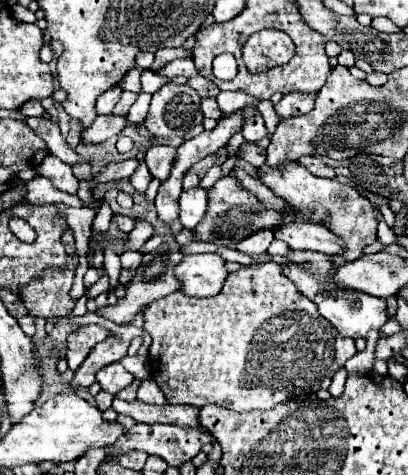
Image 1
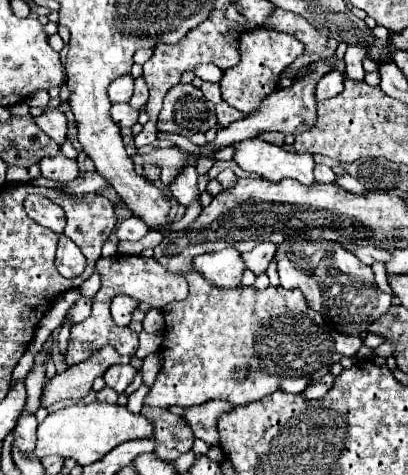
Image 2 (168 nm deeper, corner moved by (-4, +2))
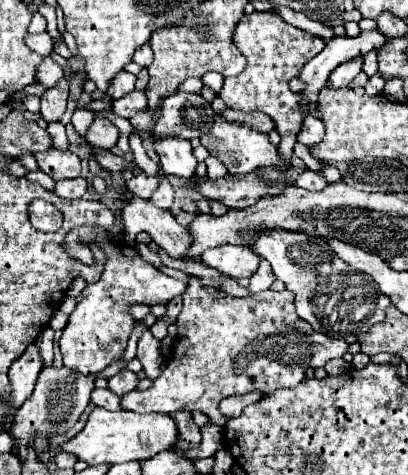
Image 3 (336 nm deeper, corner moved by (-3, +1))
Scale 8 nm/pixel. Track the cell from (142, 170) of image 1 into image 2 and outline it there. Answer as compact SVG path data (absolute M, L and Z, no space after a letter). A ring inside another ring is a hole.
M214 9L204 23L200 23L196 29L192 29L192 33L182 37L176 45L156 45L152 59L144 63L144 79L150 89L150 99L144 109L150 113L150 119L144 125L144 129L134 137L136 145L150 145L152 141L156 141L156 131L158 131L156 119L162 109L162 99L168 93L168 89L172 89L174 85L180 83L180 75L184 71L192 71L194 65L198 65L198 63L214 63L224 71L238 65L240 53L238 53L238 43L234 41L234 35L230 33L232 27L236 27L236 23L224 19L224 13Z

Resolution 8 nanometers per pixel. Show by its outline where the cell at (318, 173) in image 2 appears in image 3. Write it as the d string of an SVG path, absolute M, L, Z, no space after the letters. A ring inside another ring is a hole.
M303 170L299 174L299 178L295 180L295 186L311 190L311 192L319 192L319 190L323 190L327 186L327 180L325 180L323 174L317 174L317 172L311 172L311 170Z

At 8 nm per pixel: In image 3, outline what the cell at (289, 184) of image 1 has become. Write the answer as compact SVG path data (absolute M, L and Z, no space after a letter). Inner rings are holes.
M215 114L213 128L201 136L201 144L209 150L211 156L219 158L227 166L229 174L235 174L235 176L249 174L261 166L279 166L281 164L277 148L269 142L267 134L259 134L257 130L251 130L249 126L239 126L237 122L227 122L223 118L223 114Z

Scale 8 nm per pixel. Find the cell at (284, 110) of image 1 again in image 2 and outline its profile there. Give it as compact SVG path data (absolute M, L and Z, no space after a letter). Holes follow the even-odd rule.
M326 73L318 83L316 83L316 103L326 101L334 95L338 95L344 87L344 75L342 73Z

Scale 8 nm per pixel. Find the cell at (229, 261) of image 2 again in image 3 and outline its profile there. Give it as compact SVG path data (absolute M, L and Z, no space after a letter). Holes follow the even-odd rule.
M223 244L219 248L211 248L201 256L203 264L229 274L231 278L251 278L259 268L259 256L249 246Z

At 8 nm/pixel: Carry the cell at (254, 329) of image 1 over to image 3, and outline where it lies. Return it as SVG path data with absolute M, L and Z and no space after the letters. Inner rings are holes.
M197 276L183 294L183 310L177 318L175 352L167 368L149 390L133 390L121 396L121 408L129 412L199 410L223 428L227 418L219 412L219 402L227 396L259 390L269 394L277 388L295 388L305 380L307 368L321 368L333 358L341 358L349 344L315 332L295 314L289 290L265 290L244 298L217 298L215 288L203 288Z

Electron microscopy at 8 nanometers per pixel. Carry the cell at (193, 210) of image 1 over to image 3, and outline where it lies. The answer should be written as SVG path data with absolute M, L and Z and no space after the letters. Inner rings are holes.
M153 138L155 152L161 158L165 174L175 174L179 178L191 180L195 176L197 160L191 150L191 142L183 138Z

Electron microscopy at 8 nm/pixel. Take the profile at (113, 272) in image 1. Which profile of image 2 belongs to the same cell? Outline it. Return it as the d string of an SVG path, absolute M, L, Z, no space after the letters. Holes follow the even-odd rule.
M118 295L112 301L112 317L118 325L128 325L132 319L132 311L138 307L138 301L134 301L128 295Z

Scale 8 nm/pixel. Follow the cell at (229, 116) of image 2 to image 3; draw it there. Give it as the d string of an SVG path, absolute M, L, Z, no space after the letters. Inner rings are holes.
M225 110L223 116L225 116L229 122L239 120L241 124L251 126L251 128L263 132L263 134L269 134L271 130L275 130L275 122L273 122L267 114L263 114L263 112L255 112L255 114L247 114L247 112L245 112L245 114L243 114L243 112L235 112L235 110Z

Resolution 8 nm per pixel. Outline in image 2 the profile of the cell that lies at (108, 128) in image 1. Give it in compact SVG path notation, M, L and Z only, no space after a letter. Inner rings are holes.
M128 103L124 107L122 105L112 105L112 119L116 121L116 125L120 129L122 127L132 127L138 121L138 111L130 109Z

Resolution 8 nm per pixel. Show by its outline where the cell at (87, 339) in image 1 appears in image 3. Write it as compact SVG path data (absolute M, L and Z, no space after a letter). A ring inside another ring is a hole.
M97 230L97 232L101 232L101 234L95 234L97 244L107 252L105 270L97 284L89 284L77 296L77 306L71 312L59 340L63 364L85 376L99 374L111 362L121 358L135 324L135 318L129 314L129 308L133 304L166 305L175 296L183 294L187 288L185 282L175 280L163 274L161 270L157 270L155 266L147 264L139 256L137 248L127 246L123 242L113 242L105 230Z

